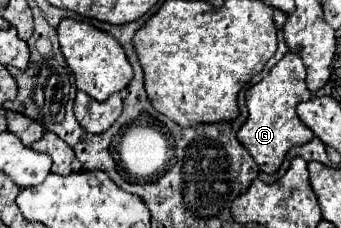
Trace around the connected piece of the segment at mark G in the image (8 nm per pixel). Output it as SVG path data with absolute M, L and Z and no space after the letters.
M287 52L261 82L257 82L255 86L247 90L249 118L237 132L237 138L249 150L249 154L253 156L253 160L259 164L263 172L267 174L275 172L283 164L285 154L293 146L307 144L313 138L313 132L299 120L295 112L297 104L309 98L311 98L311 92L305 84L303 60L293 52Z

